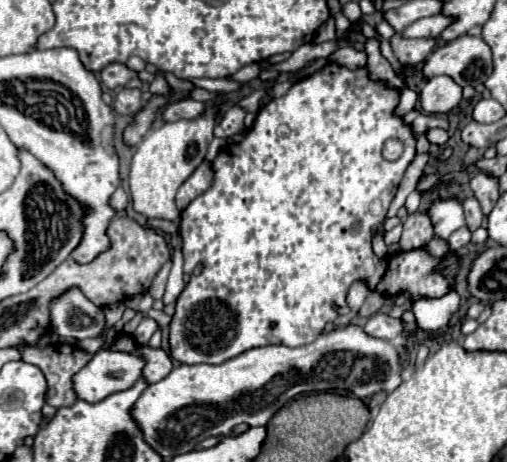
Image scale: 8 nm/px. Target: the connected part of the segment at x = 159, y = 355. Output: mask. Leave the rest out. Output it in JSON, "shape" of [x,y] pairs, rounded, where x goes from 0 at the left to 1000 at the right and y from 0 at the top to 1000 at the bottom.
{"shape":[[[282,751],[274,755],[290,781],[286,799],[282,799],[282,816],[294,829],[318,825],[321,816],[329,816],[329,807],[341,799],[341,786],[333,777],[333,768],[321,755],[298,755],[298,751]]]}

